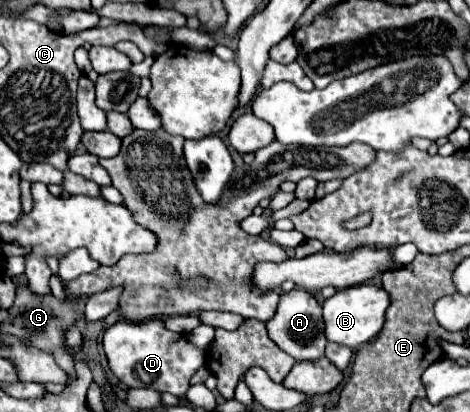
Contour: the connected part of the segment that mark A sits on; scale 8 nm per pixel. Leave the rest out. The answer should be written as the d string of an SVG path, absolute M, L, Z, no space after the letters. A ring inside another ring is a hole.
M295 287L293 291L281 293L277 311L267 321L267 333L269 333L269 337L273 337L277 347L283 349L285 353L293 355L295 361L315 361L321 355L325 355L327 339L325 339L325 323L323 323L323 315L321 315L321 305L305 289Z

